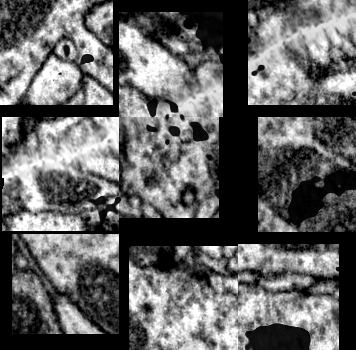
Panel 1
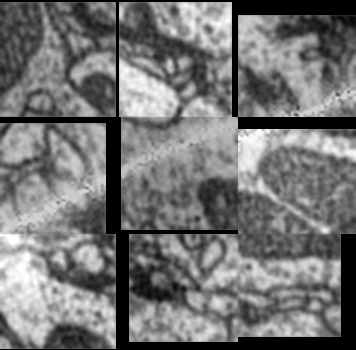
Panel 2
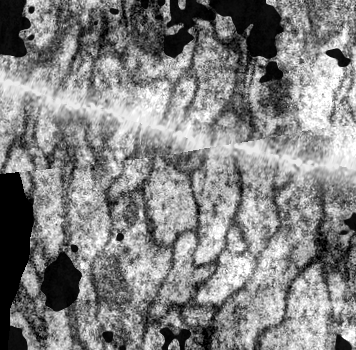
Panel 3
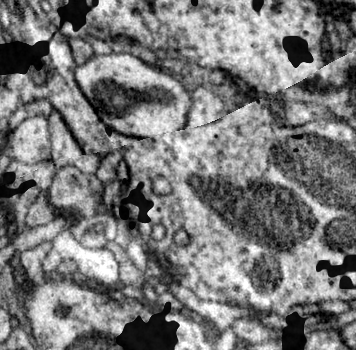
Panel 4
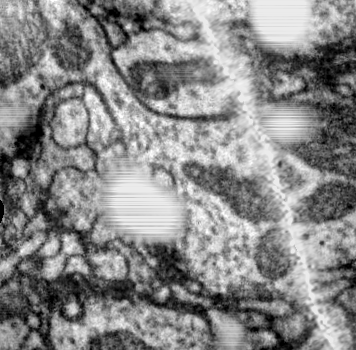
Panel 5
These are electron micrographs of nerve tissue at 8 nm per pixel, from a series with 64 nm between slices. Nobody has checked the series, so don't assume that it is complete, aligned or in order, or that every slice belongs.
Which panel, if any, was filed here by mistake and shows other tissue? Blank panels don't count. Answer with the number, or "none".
3

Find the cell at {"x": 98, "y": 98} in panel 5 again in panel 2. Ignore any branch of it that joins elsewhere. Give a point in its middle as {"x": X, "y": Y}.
{"x": 65, "y": 158}

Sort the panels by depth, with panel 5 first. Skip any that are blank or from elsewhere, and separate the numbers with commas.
5, 4, 2, 1

